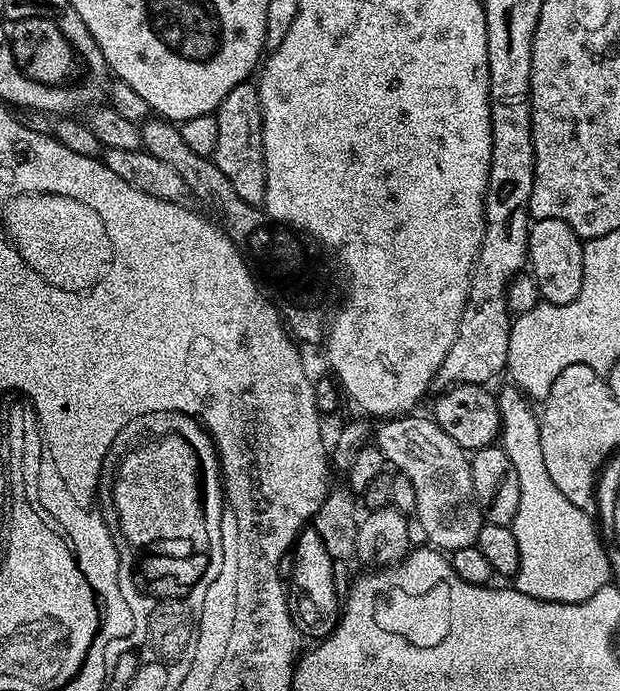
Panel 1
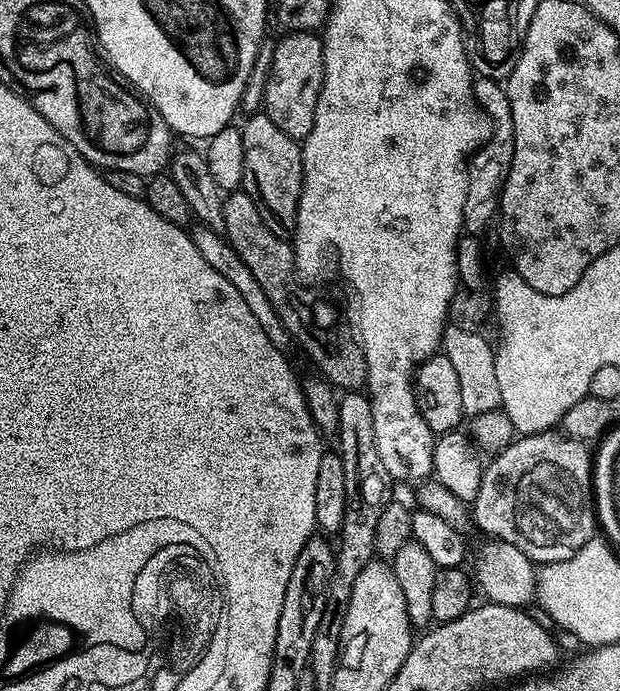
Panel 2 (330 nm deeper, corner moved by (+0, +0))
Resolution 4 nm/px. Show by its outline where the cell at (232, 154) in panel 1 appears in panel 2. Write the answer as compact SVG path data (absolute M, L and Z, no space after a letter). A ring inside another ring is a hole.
M252 114L247 119L240 128L242 151L246 158L242 190L250 202L254 202L262 222L270 226L271 232L285 238L295 237L298 202L304 181L301 145L292 140L290 134L282 134L282 130L278 130L266 115Z

